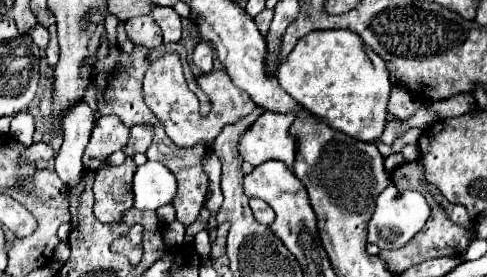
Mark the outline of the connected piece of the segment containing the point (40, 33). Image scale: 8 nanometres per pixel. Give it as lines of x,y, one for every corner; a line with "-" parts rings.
38,24
38,26
34,26
34,28
32,28
32,30
28,32
28,34
30,34
32,42
34,42
34,44
38,44
38,46
40,46
42,50
44,50
44,48
48,46
48,42
50,42
50,36
48,36
48,30
46,30
44,26
40,26
40,24

